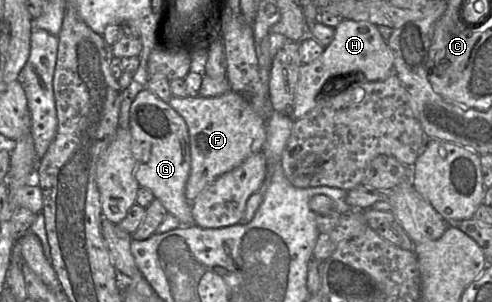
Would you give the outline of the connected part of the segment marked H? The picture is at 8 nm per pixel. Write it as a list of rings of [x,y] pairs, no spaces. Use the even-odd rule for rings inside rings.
[[[341,20],[335,28],[333,40],[321,56],[311,63],[302,64],[295,88],[292,117],[298,120],[316,106],[316,98],[326,88],[327,81],[340,80],[348,74],[353,75],[353,80],[377,81],[393,73],[393,56],[378,26],[365,21]]]

